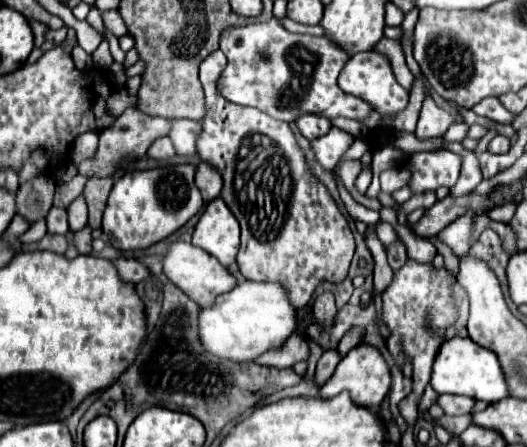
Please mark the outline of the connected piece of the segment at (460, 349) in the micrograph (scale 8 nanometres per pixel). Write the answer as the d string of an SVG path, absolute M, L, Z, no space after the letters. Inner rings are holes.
M450 338L440 346L440 352L434 360L430 384L438 394L462 394L488 404L494 404L510 396L504 372L500 370L498 356L492 350L478 346L470 338Z

